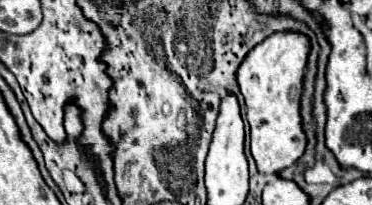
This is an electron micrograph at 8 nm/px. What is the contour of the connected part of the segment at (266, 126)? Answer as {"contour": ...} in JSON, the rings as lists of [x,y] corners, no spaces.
{"contour":[[[275,33],[253,47],[237,69],[237,85],[245,99],[247,121],[251,127],[251,155],[259,173],[279,173],[293,165],[305,151],[299,99],[303,73],[309,55],[309,39],[299,33]]]}

